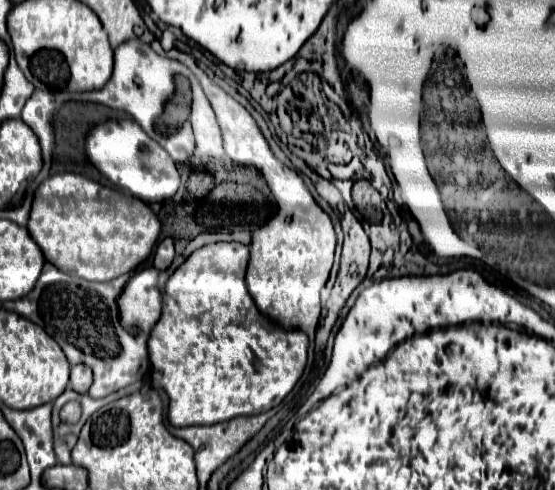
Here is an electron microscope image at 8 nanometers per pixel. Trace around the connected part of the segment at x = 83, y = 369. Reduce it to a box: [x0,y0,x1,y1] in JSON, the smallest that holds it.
[70,365,92,393]

